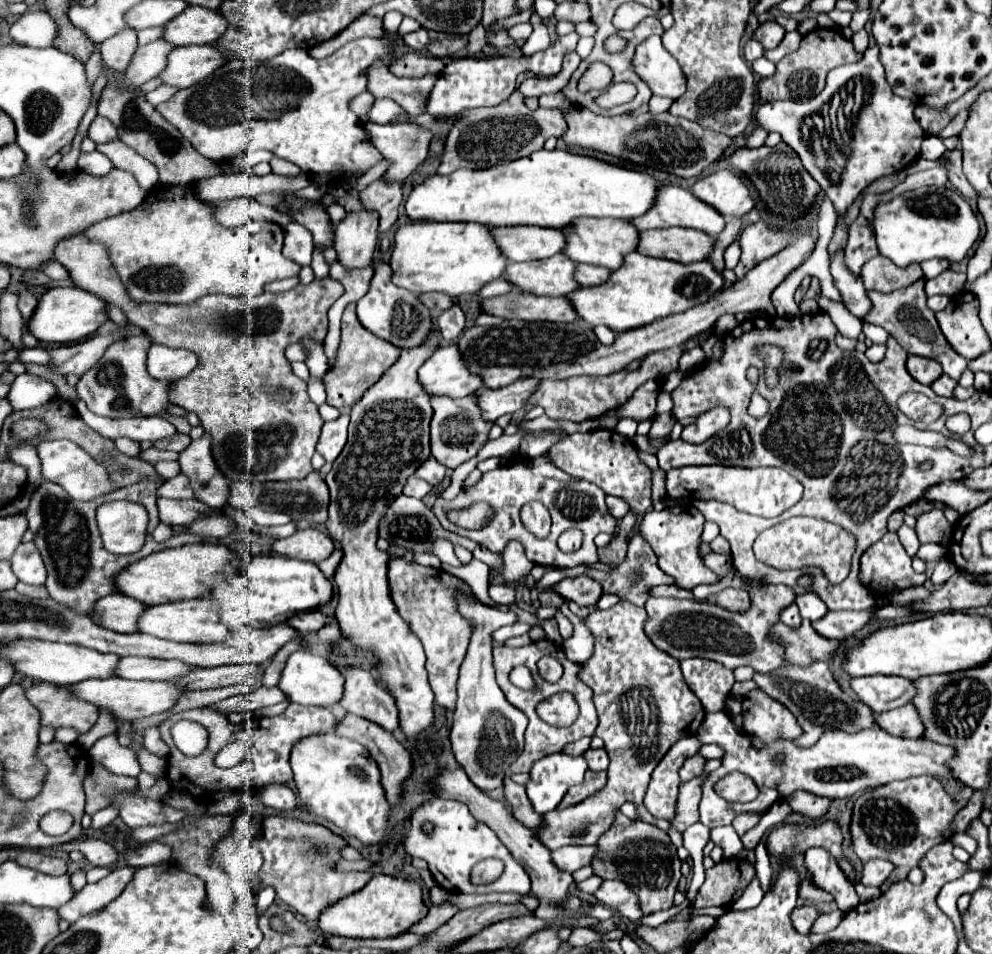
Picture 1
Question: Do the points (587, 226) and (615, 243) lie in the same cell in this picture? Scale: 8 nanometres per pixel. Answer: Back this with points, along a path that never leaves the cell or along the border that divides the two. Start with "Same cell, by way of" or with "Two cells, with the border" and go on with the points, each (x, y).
Same cell, by way of (600, 235)

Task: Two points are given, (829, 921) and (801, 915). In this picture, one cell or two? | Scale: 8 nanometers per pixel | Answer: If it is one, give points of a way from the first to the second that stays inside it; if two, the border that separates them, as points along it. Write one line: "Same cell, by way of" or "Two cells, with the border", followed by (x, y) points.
Two cells, with the border (811, 934), (812, 926), (821, 914)

